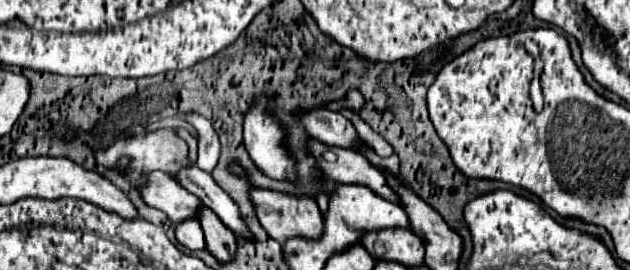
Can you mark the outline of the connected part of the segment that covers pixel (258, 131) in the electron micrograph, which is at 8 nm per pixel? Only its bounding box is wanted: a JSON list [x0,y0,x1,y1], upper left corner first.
[244,97,294,179]

